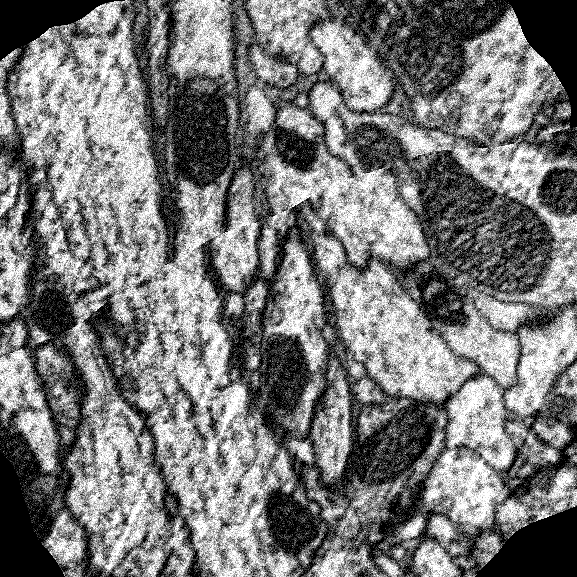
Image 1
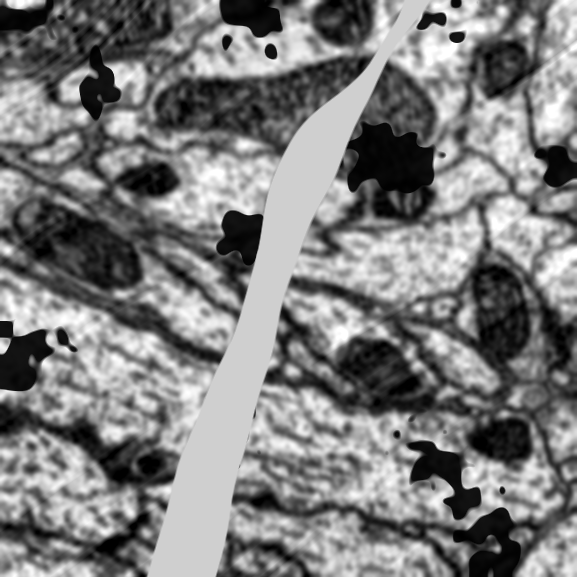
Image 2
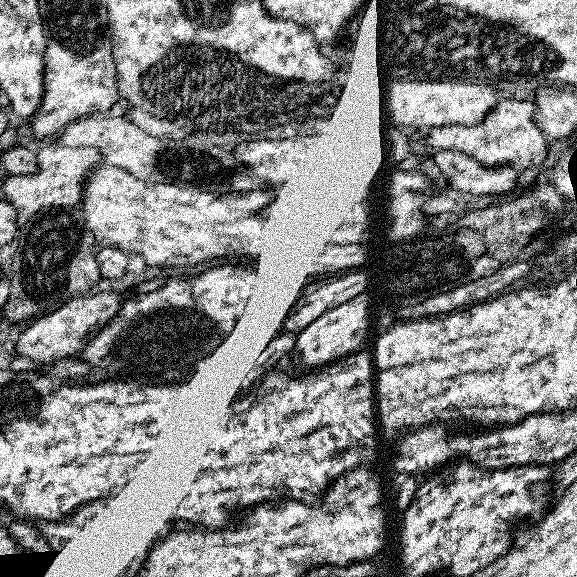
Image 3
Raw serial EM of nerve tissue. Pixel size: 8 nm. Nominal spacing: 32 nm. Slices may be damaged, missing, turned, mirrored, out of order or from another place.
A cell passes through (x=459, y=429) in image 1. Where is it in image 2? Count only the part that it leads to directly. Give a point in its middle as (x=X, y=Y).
(x=513, y=229)

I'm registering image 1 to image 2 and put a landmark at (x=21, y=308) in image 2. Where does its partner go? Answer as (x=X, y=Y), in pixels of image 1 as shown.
(x=117, y=120)

